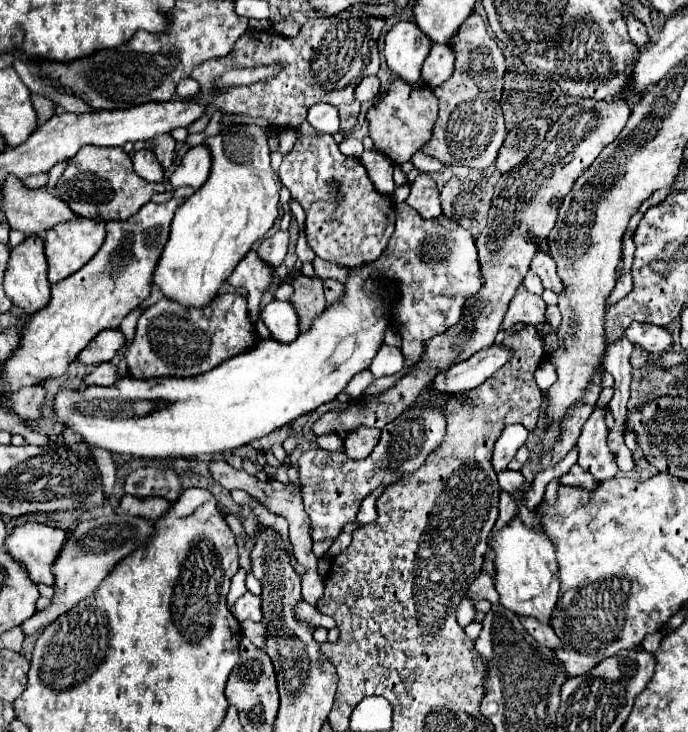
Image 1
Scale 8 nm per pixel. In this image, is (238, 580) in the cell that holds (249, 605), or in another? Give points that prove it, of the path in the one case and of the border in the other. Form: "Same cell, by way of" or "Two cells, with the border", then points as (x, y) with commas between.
Two cells, with the border (234, 613), (236, 602), (244, 594), (246, 594), (247, 591)

